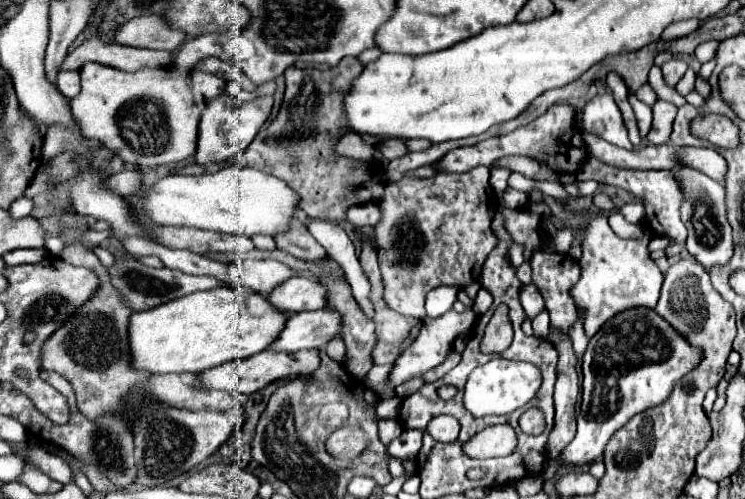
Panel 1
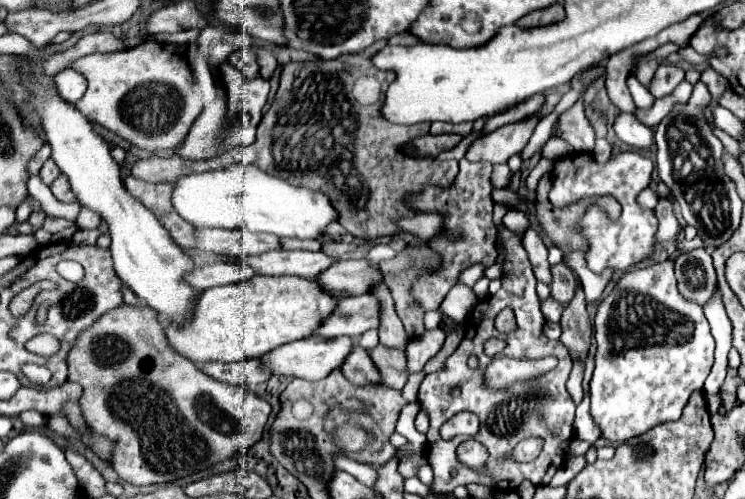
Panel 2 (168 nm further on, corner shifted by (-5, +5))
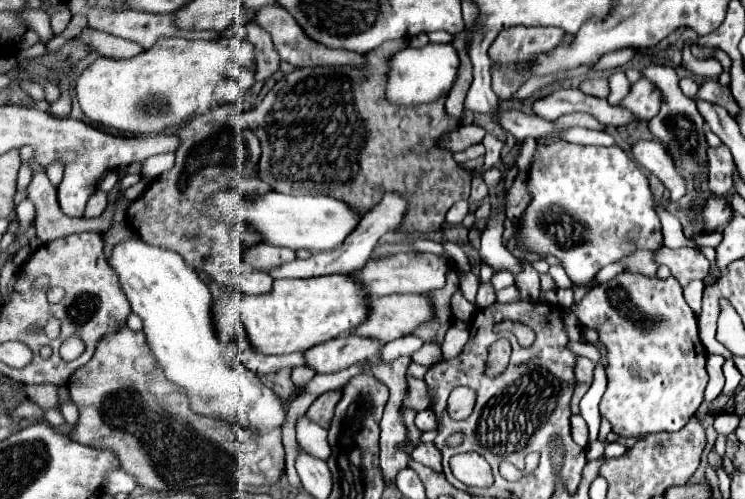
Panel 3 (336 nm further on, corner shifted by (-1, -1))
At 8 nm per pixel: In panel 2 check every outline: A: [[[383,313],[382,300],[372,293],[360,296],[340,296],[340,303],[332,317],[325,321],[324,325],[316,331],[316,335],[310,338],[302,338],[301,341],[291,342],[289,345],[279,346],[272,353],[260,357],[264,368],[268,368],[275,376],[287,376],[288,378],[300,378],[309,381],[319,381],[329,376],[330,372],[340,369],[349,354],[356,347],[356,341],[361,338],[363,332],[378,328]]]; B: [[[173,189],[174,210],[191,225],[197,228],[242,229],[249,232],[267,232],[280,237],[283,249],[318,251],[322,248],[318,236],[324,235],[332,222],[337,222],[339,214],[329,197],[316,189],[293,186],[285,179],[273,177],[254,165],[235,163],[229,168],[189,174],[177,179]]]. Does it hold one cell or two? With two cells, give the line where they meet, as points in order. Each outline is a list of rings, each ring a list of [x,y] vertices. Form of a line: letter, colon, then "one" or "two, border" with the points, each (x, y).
A: two, border (316, 335), (325, 337), (348, 335), (355, 341)
B: two, border (280, 237), (299, 238), (317, 239)

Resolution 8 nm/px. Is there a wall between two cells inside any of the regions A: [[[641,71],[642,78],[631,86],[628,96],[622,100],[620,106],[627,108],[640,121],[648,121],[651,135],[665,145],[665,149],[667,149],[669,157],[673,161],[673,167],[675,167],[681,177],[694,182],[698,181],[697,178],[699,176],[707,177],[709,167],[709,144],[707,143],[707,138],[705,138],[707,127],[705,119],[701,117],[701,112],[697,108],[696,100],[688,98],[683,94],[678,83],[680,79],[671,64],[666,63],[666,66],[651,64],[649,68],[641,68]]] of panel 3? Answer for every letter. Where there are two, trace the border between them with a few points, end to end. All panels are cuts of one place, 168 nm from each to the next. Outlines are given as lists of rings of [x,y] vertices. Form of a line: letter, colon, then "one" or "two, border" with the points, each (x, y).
A: two, border (642, 77), (648, 78), (661, 93), (662, 97), (658, 111), (651, 119), (647, 120)

